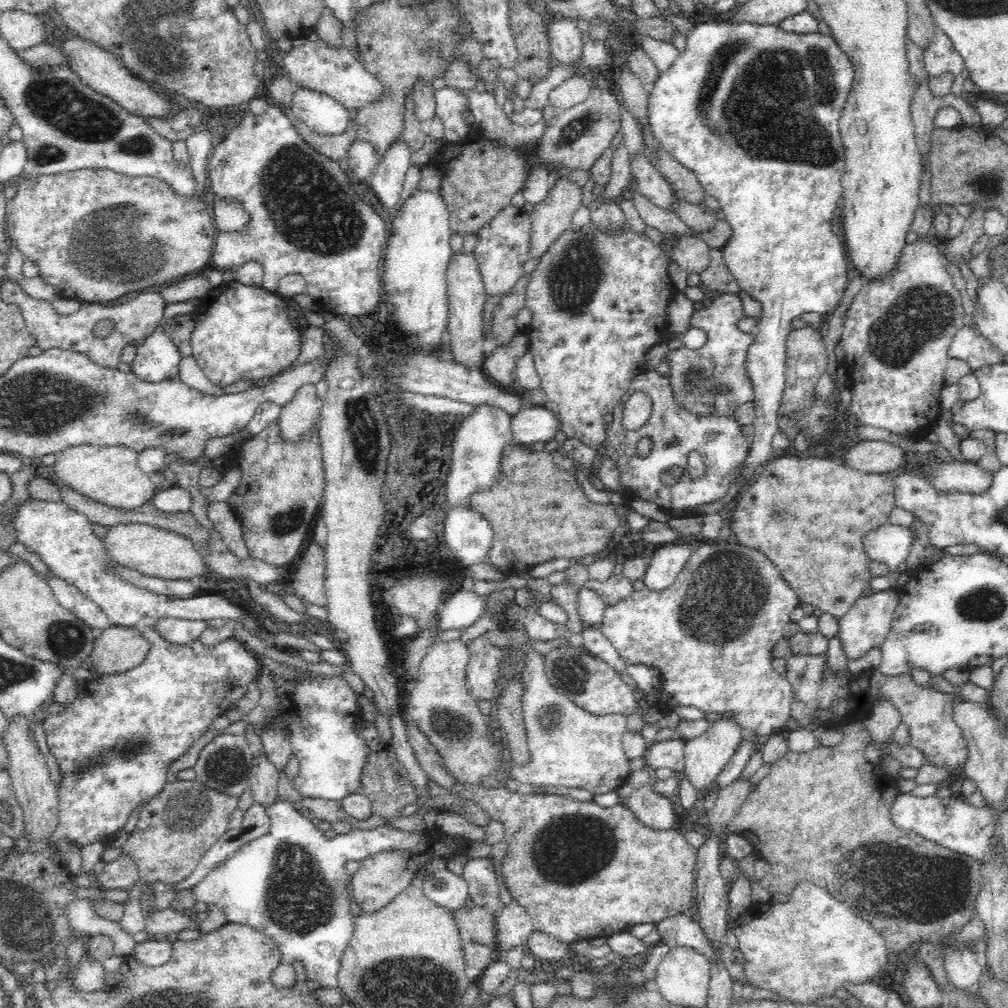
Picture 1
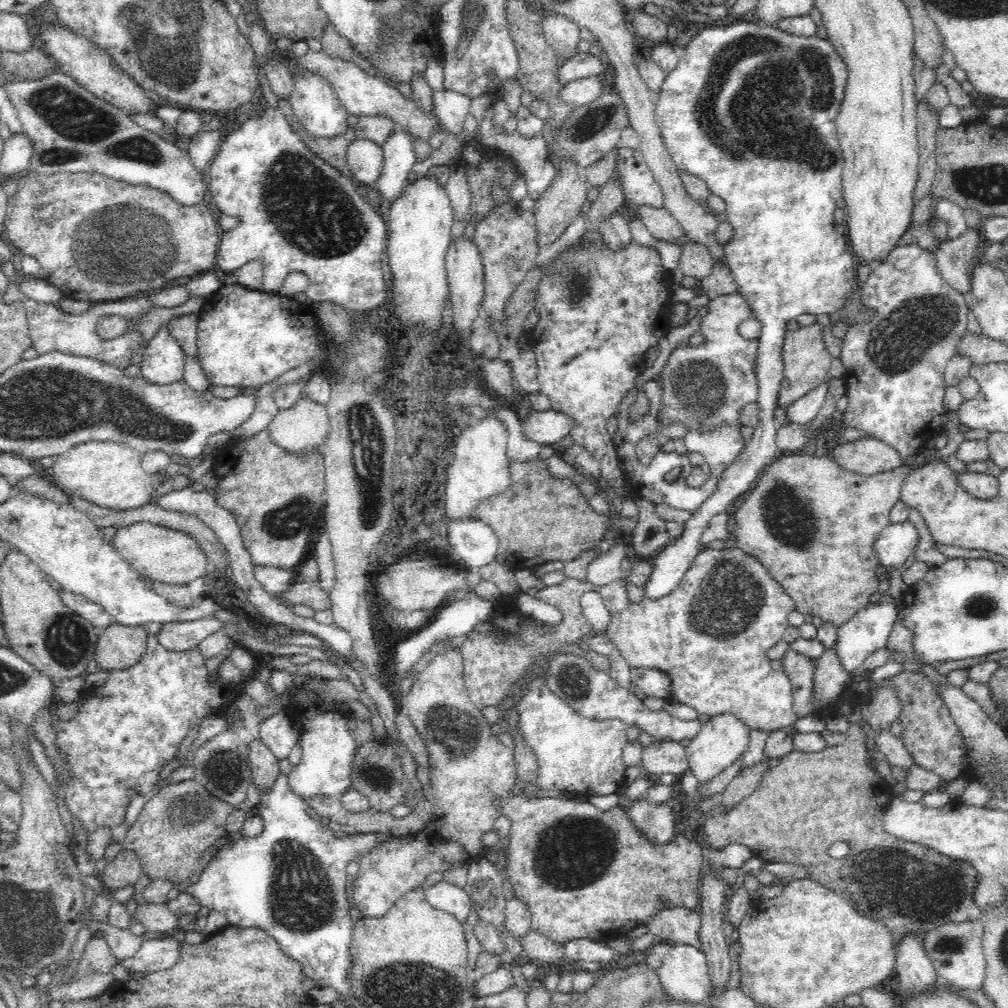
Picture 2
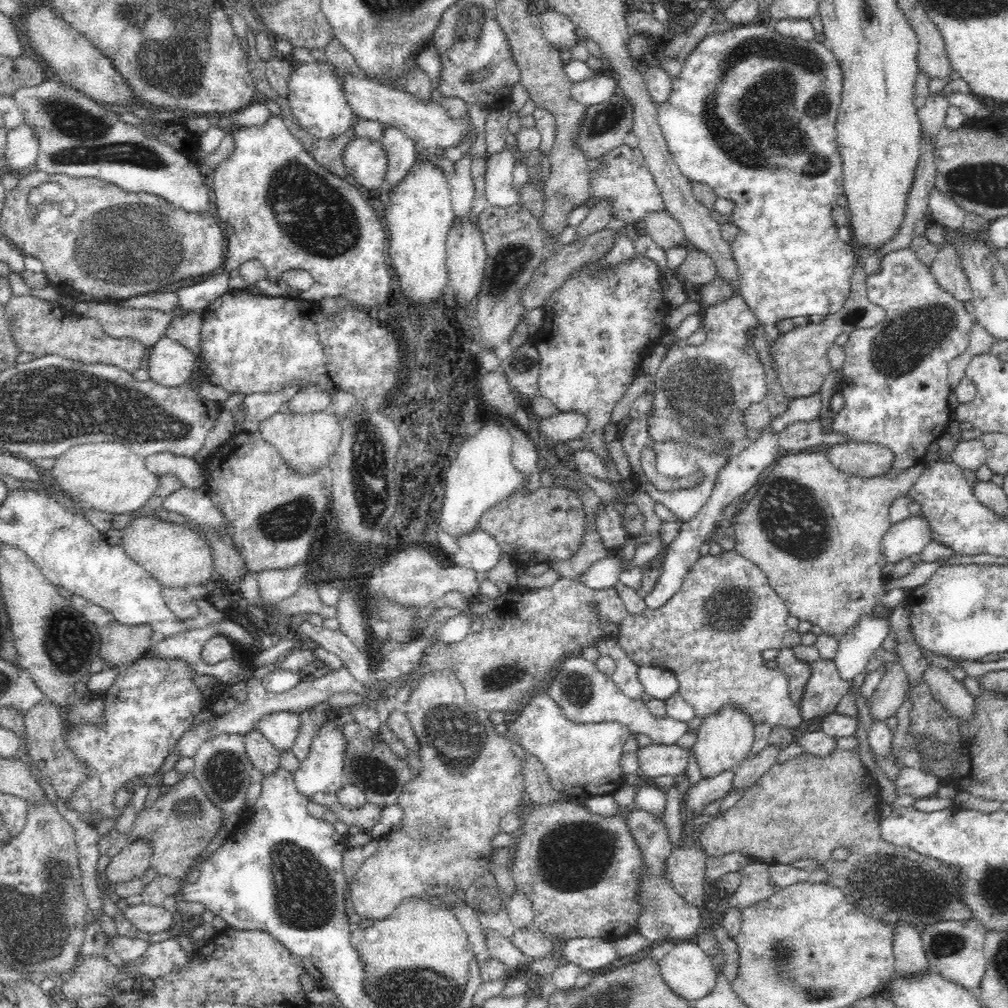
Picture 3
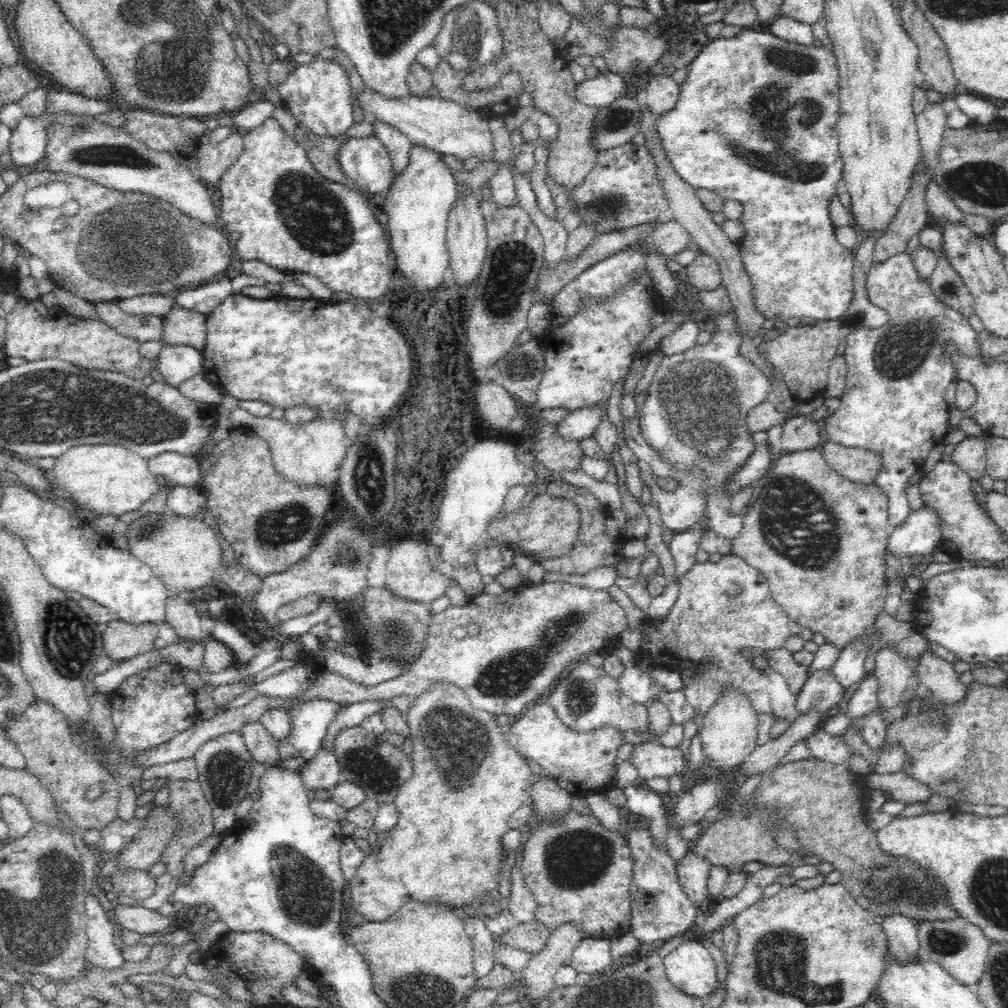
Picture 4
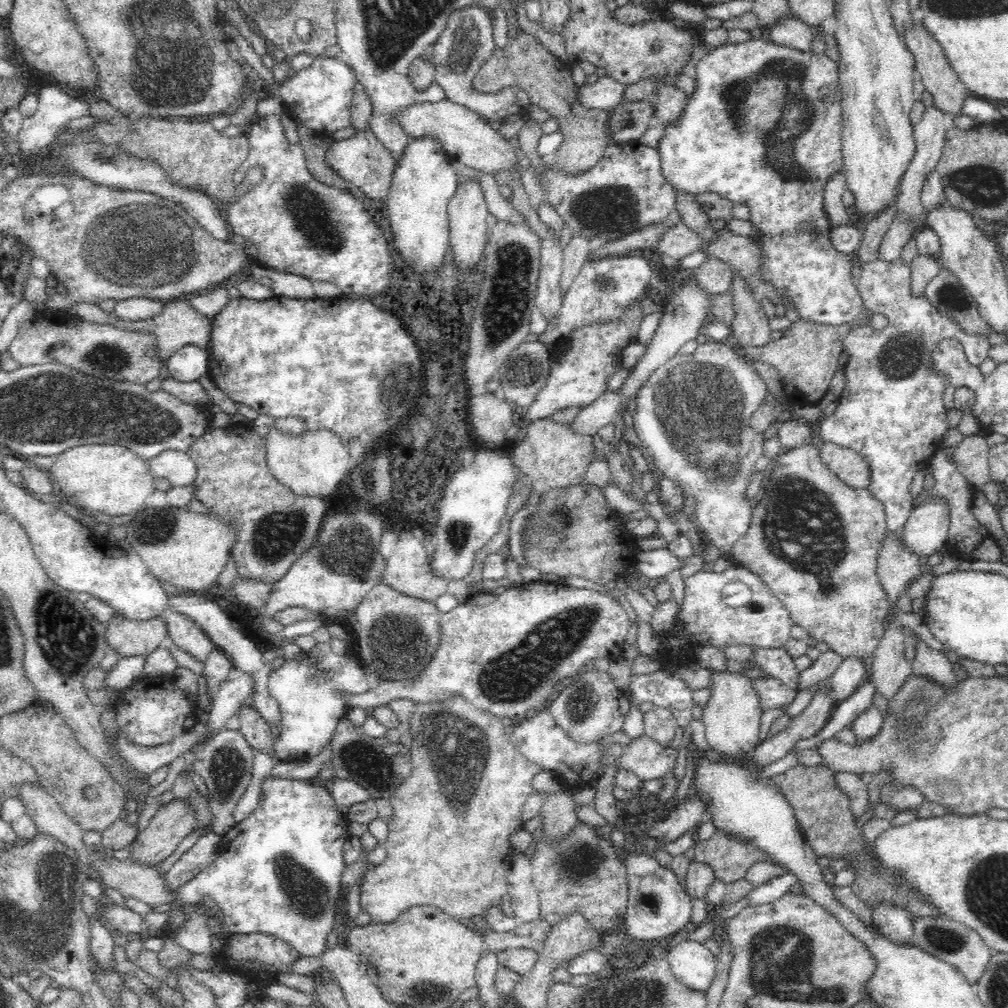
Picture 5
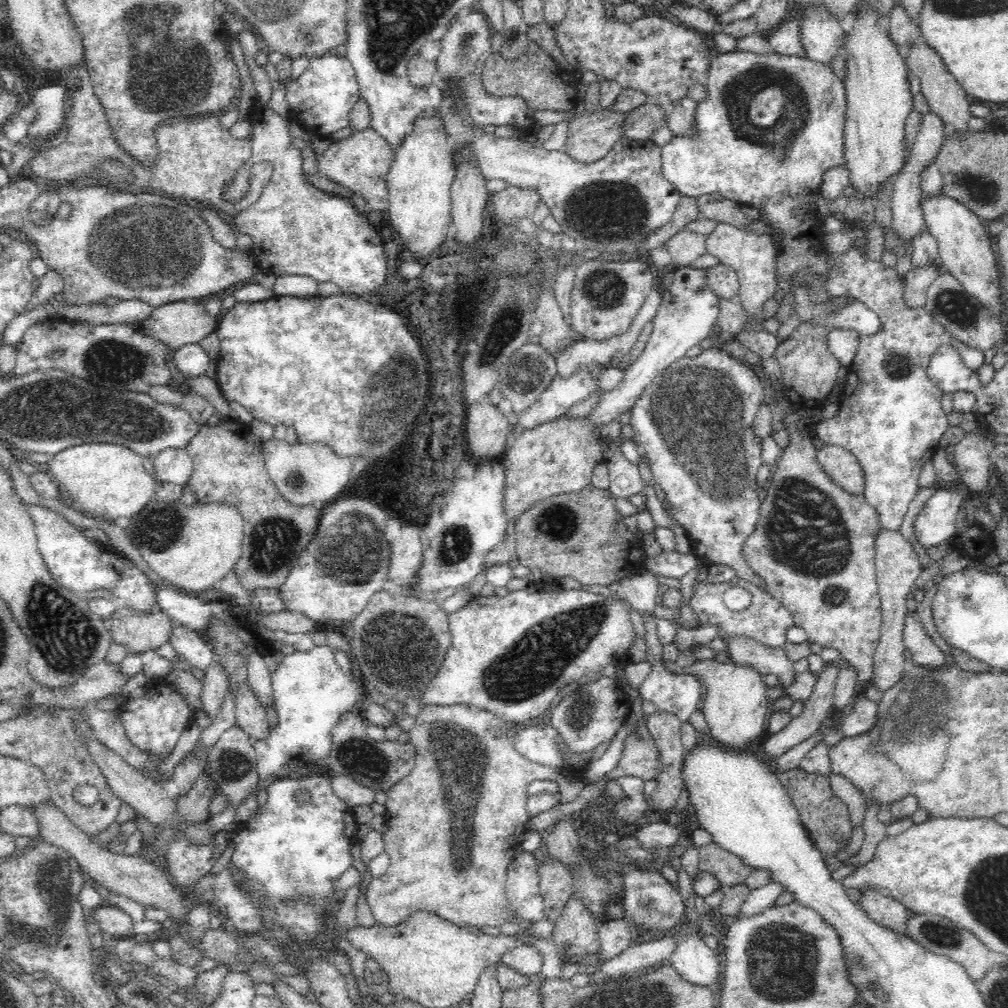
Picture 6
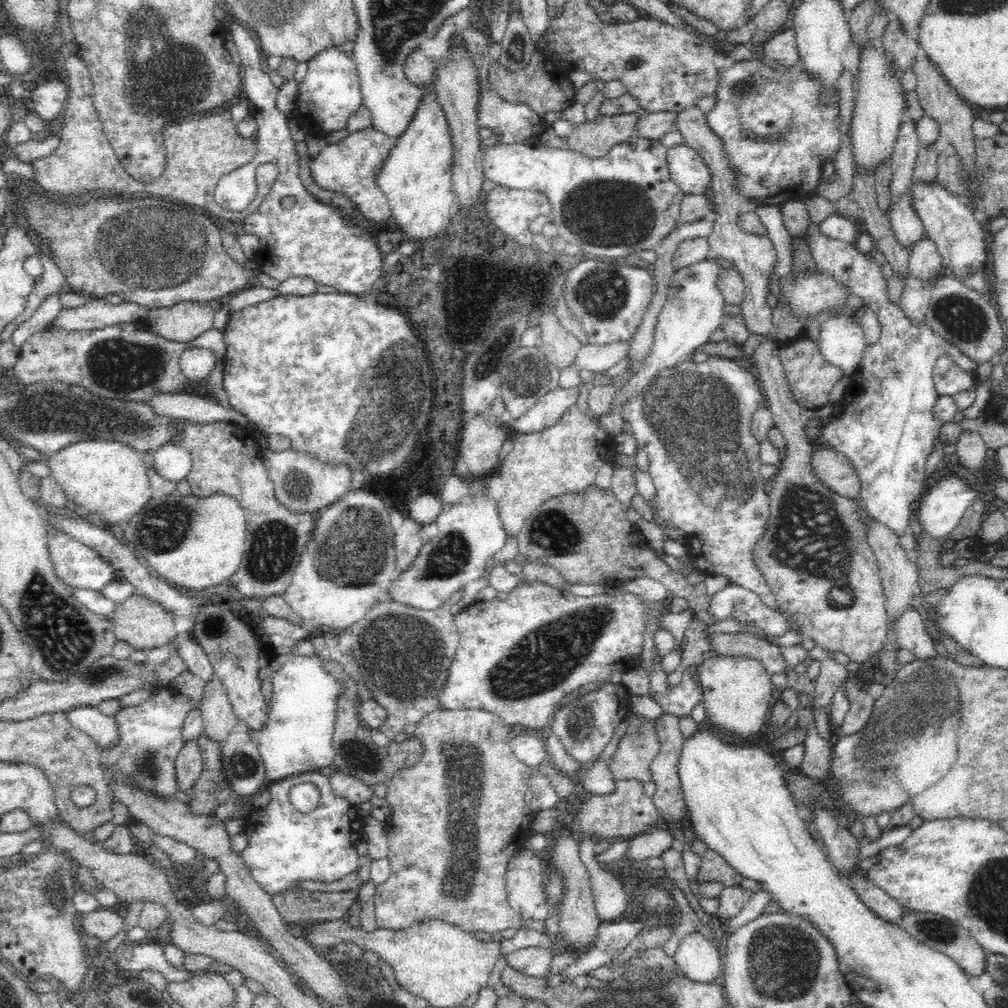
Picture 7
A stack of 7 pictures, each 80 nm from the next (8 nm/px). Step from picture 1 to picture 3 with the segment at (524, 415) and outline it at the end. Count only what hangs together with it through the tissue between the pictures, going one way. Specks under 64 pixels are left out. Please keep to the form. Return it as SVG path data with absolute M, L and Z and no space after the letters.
M558 412L550 418L542 418L539 422L539 434L555 443L566 443L580 438L584 432L585 416L578 412Z

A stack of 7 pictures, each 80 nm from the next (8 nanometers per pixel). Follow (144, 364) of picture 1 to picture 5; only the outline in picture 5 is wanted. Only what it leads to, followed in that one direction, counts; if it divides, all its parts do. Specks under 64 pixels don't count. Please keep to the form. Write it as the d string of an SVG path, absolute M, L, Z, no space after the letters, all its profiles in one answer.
M196 345L182 347L166 361L165 372L180 382L198 380L208 372L208 351Z

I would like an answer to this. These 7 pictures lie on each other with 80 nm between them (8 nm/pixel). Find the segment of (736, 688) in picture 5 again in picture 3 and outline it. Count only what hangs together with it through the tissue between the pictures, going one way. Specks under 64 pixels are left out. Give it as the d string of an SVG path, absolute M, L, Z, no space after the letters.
M726 707L705 717L702 726L697 730L697 739L692 747L698 764L702 768L702 778L712 778L721 772L735 768L748 757L754 744L755 726L746 712L740 708Z

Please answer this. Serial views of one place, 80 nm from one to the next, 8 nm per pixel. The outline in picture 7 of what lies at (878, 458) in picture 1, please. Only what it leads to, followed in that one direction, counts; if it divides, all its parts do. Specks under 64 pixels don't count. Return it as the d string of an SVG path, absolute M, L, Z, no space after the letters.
M817 446L810 459L811 473L832 492L856 499L861 489L860 477L852 461L830 447Z

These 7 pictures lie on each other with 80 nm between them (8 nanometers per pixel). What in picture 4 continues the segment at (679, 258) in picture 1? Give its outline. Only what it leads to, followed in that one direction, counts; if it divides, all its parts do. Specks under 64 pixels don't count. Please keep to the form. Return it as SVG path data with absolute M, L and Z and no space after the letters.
M702 253L683 268L683 276L699 290L714 290L722 284L722 273L718 261Z

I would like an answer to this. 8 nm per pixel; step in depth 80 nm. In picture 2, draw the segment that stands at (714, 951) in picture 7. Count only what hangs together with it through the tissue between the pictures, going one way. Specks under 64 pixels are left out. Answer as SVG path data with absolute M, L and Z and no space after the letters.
M671 945L658 967L657 978L668 998L682 1002L704 1004L710 998L712 981L707 958L692 945Z

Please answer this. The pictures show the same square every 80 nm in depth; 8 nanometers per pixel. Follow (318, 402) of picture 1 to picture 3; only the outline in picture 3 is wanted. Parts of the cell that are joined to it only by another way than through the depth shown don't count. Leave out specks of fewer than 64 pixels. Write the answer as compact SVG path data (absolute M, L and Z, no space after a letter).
M330 411L304 412L304 414L276 413L264 419L259 431L280 454L280 459L294 468L296 472L312 472L314 468L324 468L335 456L340 444L342 429Z

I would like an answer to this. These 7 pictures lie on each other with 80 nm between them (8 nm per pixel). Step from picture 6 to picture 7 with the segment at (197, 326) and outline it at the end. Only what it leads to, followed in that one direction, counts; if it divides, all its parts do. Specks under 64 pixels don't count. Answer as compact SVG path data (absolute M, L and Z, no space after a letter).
M186 301L171 308L152 309L147 319L134 324L165 339L187 343L212 328L217 311L211 303Z

